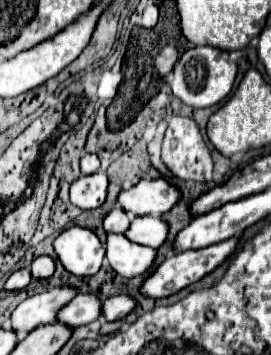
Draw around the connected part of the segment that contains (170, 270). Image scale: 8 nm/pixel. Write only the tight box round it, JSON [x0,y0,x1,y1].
[140,238,236,298]

